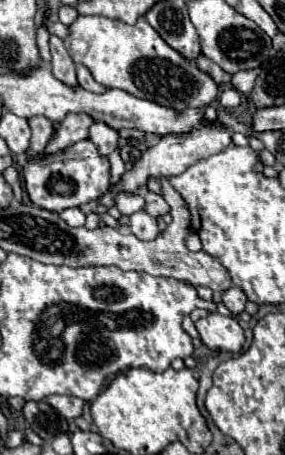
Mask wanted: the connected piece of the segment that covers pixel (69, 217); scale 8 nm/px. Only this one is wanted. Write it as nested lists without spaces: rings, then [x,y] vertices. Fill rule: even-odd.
[[[78,207],[62,211],[62,213],[60,213],[60,217],[62,217],[62,219],[66,221],[66,224],[70,227],[80,227],[80,225],[84,225],[84,221],[86,221],[84,213],[82,213]]]

